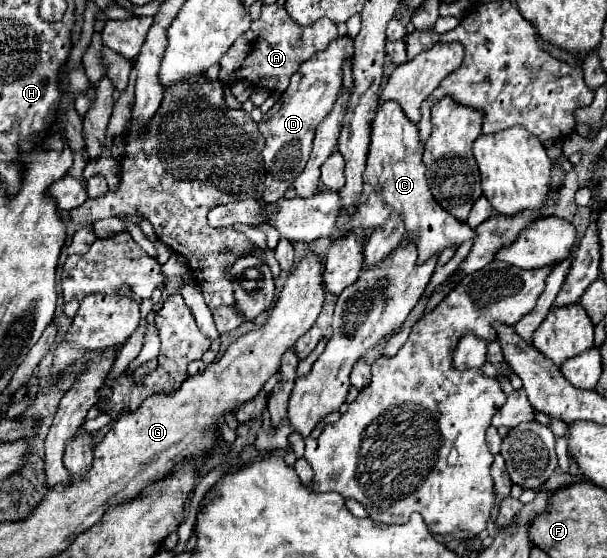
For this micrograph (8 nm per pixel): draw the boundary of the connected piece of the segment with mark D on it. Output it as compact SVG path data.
M339 37L329 45L329 49L315 53L297 73L293 73L291 83L283 97L263 115L259 123L259 131L265 137L265 149L263 149L263 161L266 170L265 191L263 201L275 203L283 197L283 193L293 185L293 181L301 175L305 169L305 163L311 153L313 135L319 125L329 113L331 107L341 91L341 61L349 57L353 59L353 39L351 37Z

